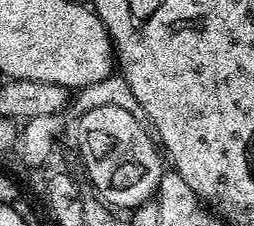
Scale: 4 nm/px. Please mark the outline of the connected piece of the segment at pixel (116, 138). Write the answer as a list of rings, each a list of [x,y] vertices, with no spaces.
[[[113,105],[89,110],[77,121],[79,156],[92,186],[96,188],[94,191],[115,210],[130,210],[152,199],[163,177],[165,160],[148,125]]]

